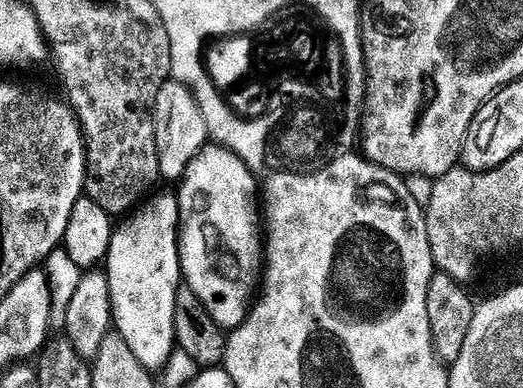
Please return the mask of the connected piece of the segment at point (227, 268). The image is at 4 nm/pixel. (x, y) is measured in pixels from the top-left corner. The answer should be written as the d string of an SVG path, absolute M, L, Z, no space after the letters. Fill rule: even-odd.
M207 143L176 189L181 217L182 276L223 331L239 329L249 317L264 269L260 181L249 168L232 150Z

